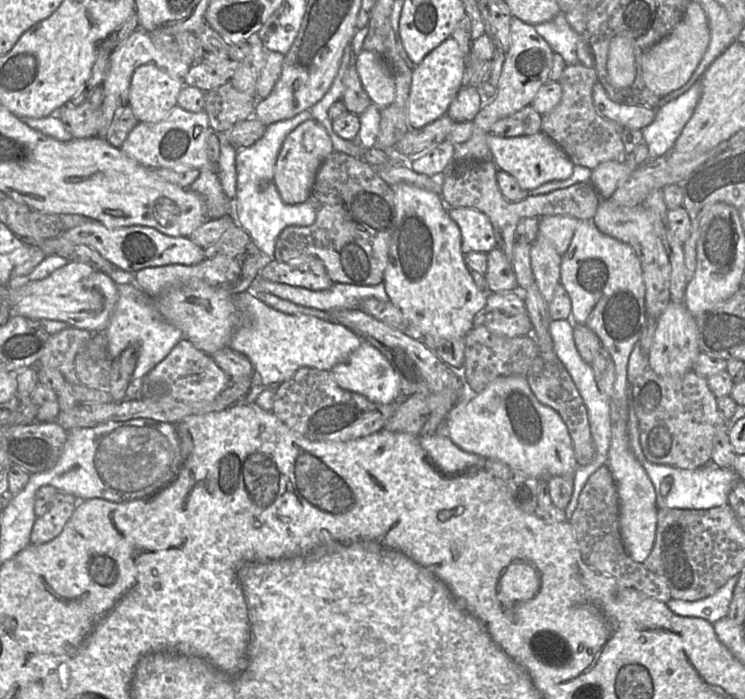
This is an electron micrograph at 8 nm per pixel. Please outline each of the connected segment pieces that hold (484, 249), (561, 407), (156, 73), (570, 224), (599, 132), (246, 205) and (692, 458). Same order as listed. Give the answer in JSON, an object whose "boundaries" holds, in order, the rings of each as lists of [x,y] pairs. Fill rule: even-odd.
{"boundaries":[[[[446,205],[450,218],[458,225],[462,244],[461,250],[464,254],[470,252],[488,253],[497,247],[493,226],[489,218],[475,208],[450,208]]],[[[554,350],[537,356],[533,360],[526,378],[531,391],[538,401],[555,410],[566,424],[577,466],[582,467],[590,464],[595,455],[595,445],[588,421],[587,409],[570,374],[558,359]]],[[[142,65],[136,68],[132,75],[127,105],[139,123],[160,122],[177,106],[178,94],[184,86],[182,79],[172,78],[154,65]]],[[[544,216],[540,219],[539,236],[549,241],[562,257],[571,244],[578,222],[569,216]]],[[[582,63],[567,66],[559,80],[563,91],[562,99],[551,112],[542,116],[541,122],[541,132],[550,137],[574,165],[591,170],[608,161],[623,162],[628,156],[621,139],[625,128],[601,117],[595,110],[592,93],[597,82],[594,67]]],[[[305,110],[291,119],[272,123],[266,127],[263,136],[254,144],[249,147],[237,149],[235,158],[237,187],[236,194],[233,199],[233,207],[231,207],[231,214],[229,214],[229,216],[234,218],[234,220],[249,234],[251,241],[255,243],[259,250],[270,258],[272,258],[274,255],[275,243],[284,228],[288,226],[310,226],[316,219],[315,207],[309,200],[295,205],[286,204],[281,199],[281,196],[273,181],[275,164],[285,138],[298,125],[310,119],[313,119],[312,113],[310,112],[310,110]],[[262,180],[266,180],[268,182],[268,186],[265,190],[262,190],[260,186],[260,182]]],[[[649,368],[630,383],[628,427],[630,447],[640,463],[649,461],[685,470],[711,463],[714,439],[729,430],[728,421],[718,410],[717,398],[710,391],[707,378],[697,375],[693,370],[682,376],[662,376]]]]}

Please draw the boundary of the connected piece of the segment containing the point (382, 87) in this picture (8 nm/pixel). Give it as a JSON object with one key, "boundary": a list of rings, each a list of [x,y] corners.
{"boundary":[[[361,51],[354,64],[371,102],[384,109],[395,99],[395,81],[387,62],[374,51]]]}

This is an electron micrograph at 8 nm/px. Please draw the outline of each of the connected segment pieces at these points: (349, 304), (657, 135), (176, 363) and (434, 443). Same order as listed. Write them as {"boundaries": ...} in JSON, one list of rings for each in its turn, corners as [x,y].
{"boundaries":[[[[257,276],[250,283],[249,289],[271,293],[294,304],[325,312],[360,308],[360,303],[368,298],[388,300],[383,282],[373,286],[334,283],[328,289],[314,291],[304,287],[272,282]]],[[[696,82],[687,92],[656,109],[654,121],[641,130],[643,142],[649,149],[649,158],[666,157],[672,152],[695,111],[701,91],[701,85]]],[[[182,339],[171,352],[142,378],[140,398],[158,400],[171,398],[184,402],[213,400],[223,390],[230,378],[215,364],[212,357]]],[[[447,435],[420,436],[420,444],[435,468],[445,475],[467,472],[479,467],[483,461],[480,456],[460,449]]]]}

